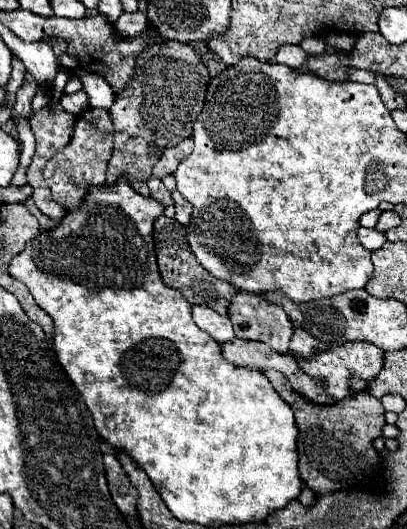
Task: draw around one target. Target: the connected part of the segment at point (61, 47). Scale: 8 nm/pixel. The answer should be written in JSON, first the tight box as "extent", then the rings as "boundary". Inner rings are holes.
{"extent":[42,37,68,71],"boundary":[[[46,37],[46,39],[42,39],[42,41],[46,41],[46,43],[54,49],[54,55],[56,55],[56,59],[58,59],[58,71],[62,71],[62,69],[64,69],[64,65],[60,63],[60,55],[64,55],[64,53],[66,53],[68,43],[66,43],[64,39],[60,39],[60,37]]]}

